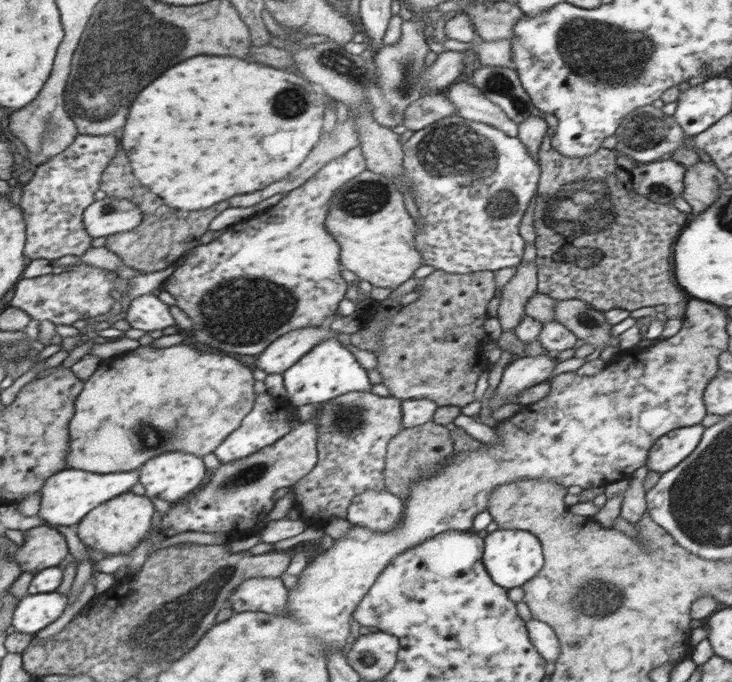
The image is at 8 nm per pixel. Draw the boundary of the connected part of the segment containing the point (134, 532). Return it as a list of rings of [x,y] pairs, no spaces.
[[[127,492],[110,500],[109,503],[94,508],[94,511],[78,525],[76,533],[86,547],[94,548],[98,552],[111,555],[129,554],[150,534],[153,516],[155,516],[155,506],[151,499],[145,495],[137,496],[133,492]]]

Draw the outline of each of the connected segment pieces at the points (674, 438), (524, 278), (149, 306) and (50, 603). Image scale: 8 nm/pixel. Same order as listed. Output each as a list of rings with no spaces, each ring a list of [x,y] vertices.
[[[694,424],[663,435],[651,448],[645,467],[659,475],[671,470],[695,450],[703,429],[702,425]]]
[[[534,261],[520,262],[513,276],[501,289],[495,319],[501,331],[514,329],[524,317],[525,303],[536,293]]]
[[[153,293],[128,300],[125,319],[132,328],[138,328],[145,333],[173,325],[169,308]]]
[[[59,592],[36,593],[27,595],[17,605],[12,625],[15,630],[35,635],[55,620],[59,620],[67,608],[67,594]]]

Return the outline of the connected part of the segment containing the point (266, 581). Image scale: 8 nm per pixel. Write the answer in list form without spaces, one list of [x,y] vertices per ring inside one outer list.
[[[279,577],[247,578],[231,592],[228,606],[235,613],[266,612],[282,614],[286,611],[289,593]]]

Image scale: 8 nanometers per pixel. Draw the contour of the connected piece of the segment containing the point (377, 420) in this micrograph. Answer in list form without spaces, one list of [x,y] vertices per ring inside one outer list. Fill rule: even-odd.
[[[351,391],[319,405],[316,419],[316,464],[293,486],[294,504],[301,511],[301,520],[308,519],[309,525],[317,527],[335,518],[346,519],[347,507],[355,496],[367,490],[379,491],[385,488],[387,443],[398,434],[402,424],[401,400],[393,396],[379,397],[370,392]]]

